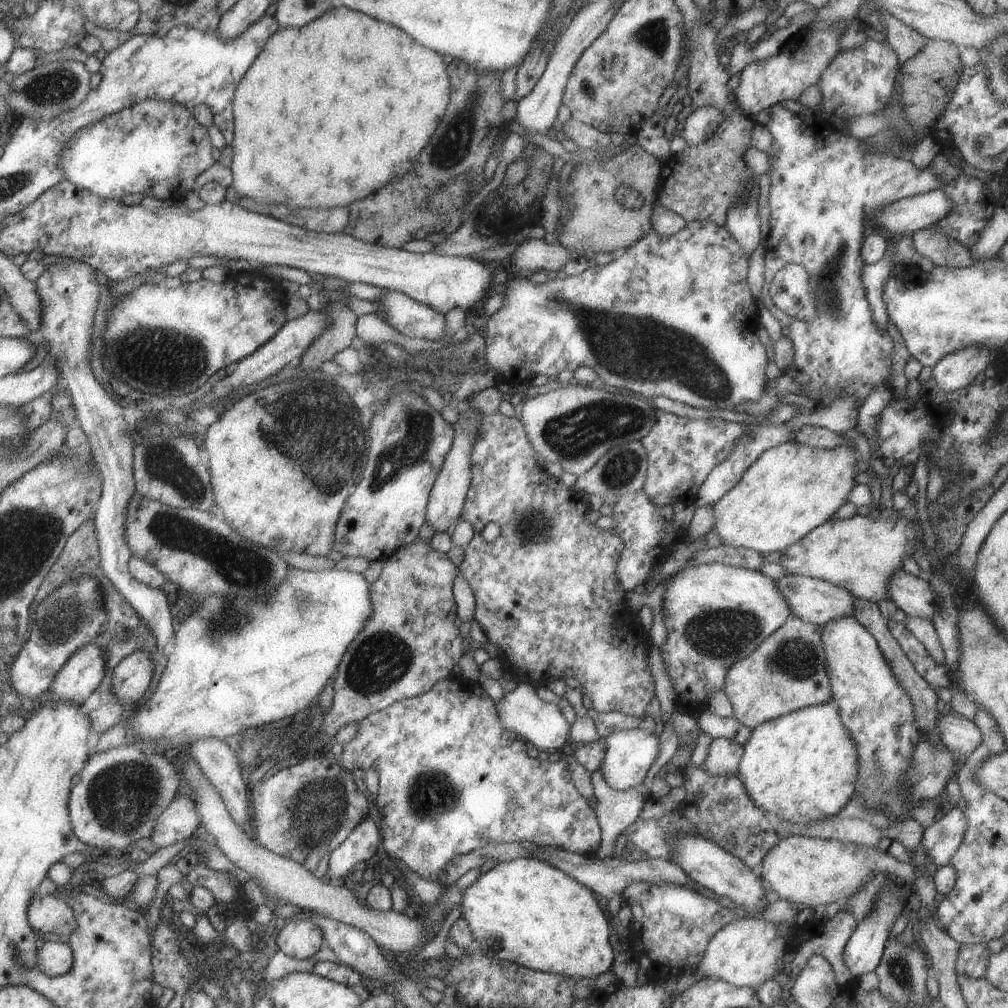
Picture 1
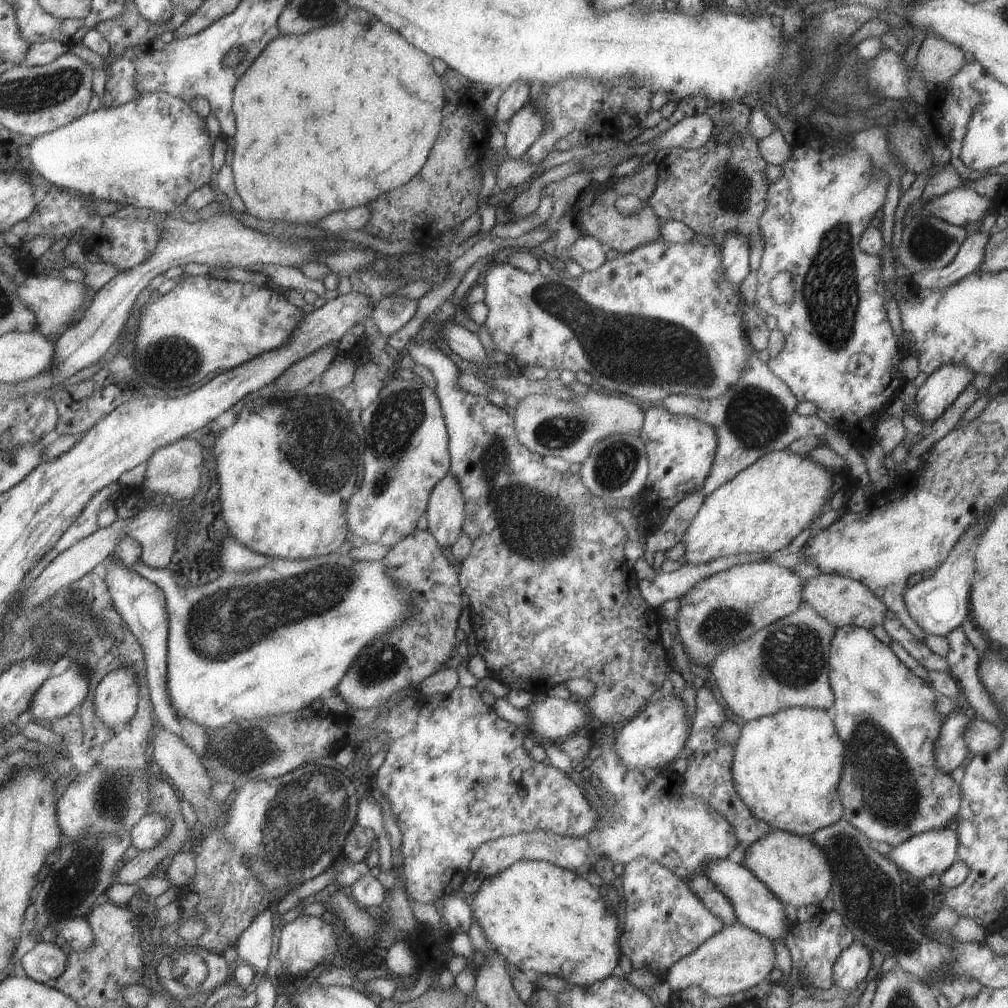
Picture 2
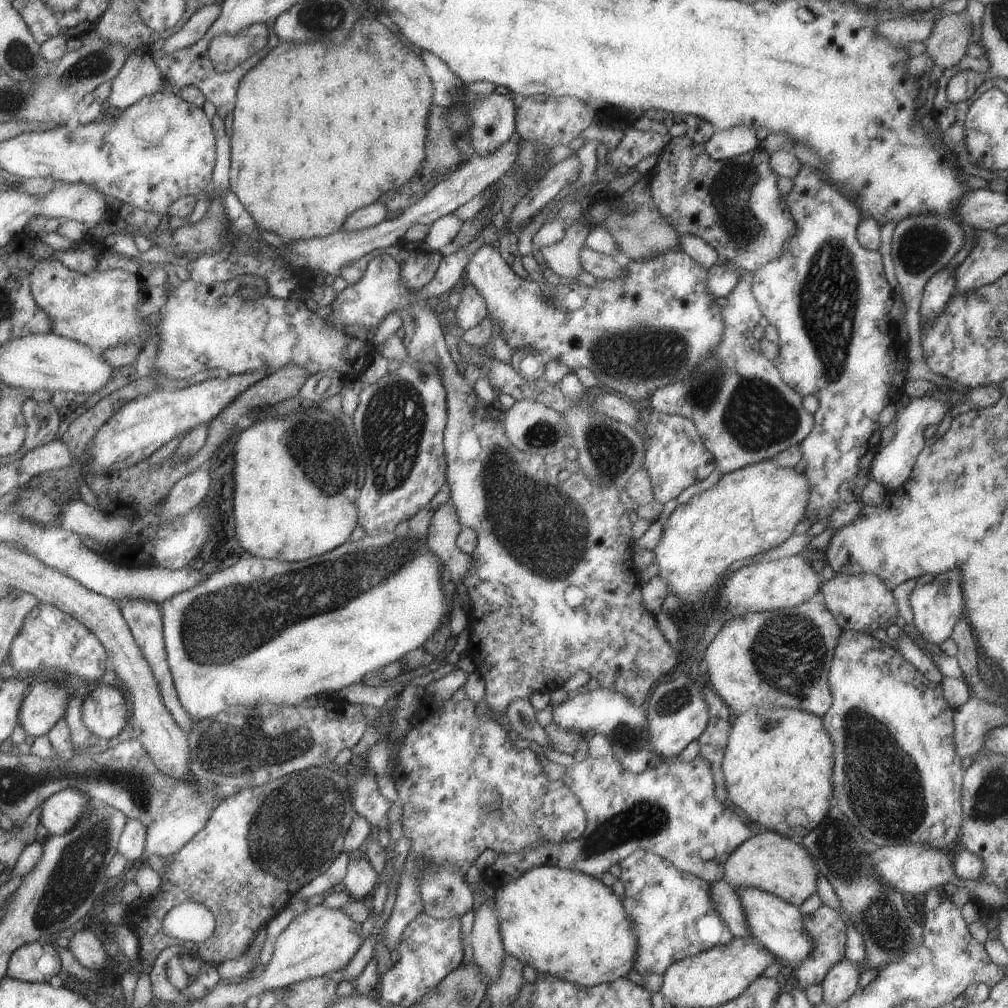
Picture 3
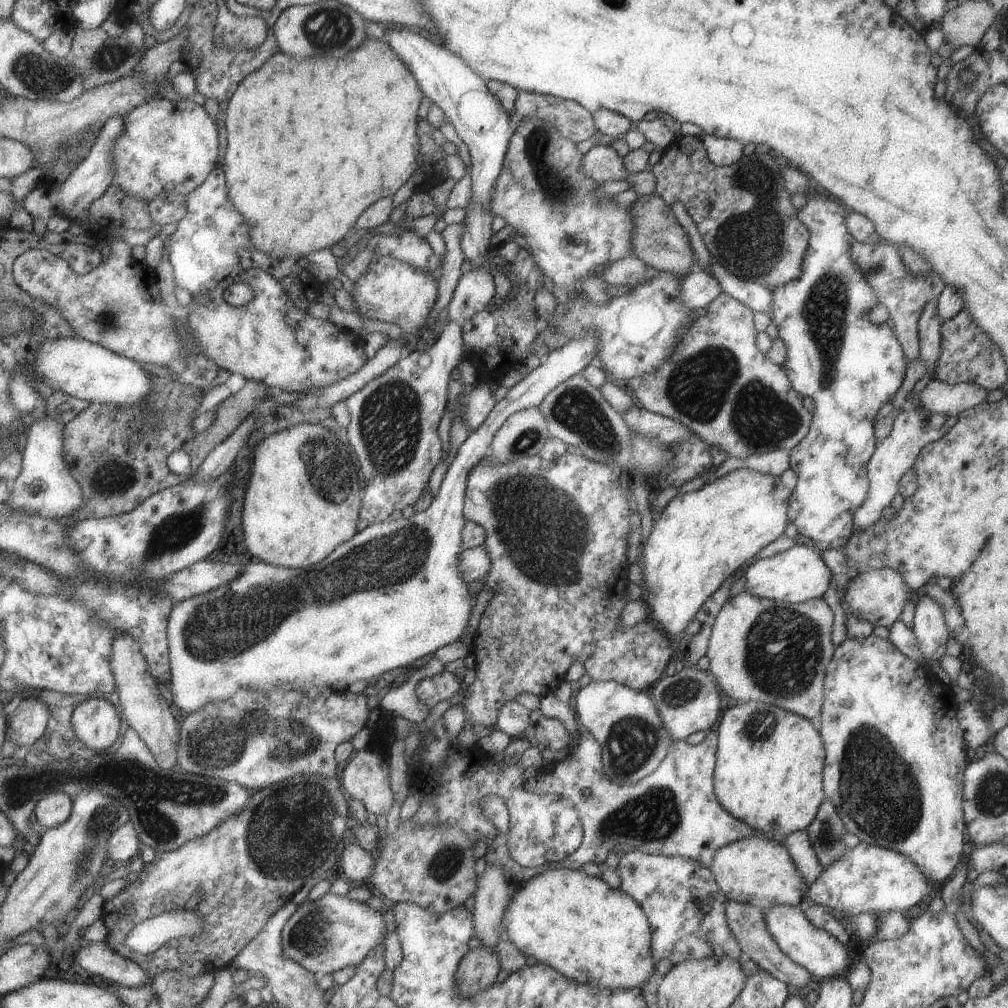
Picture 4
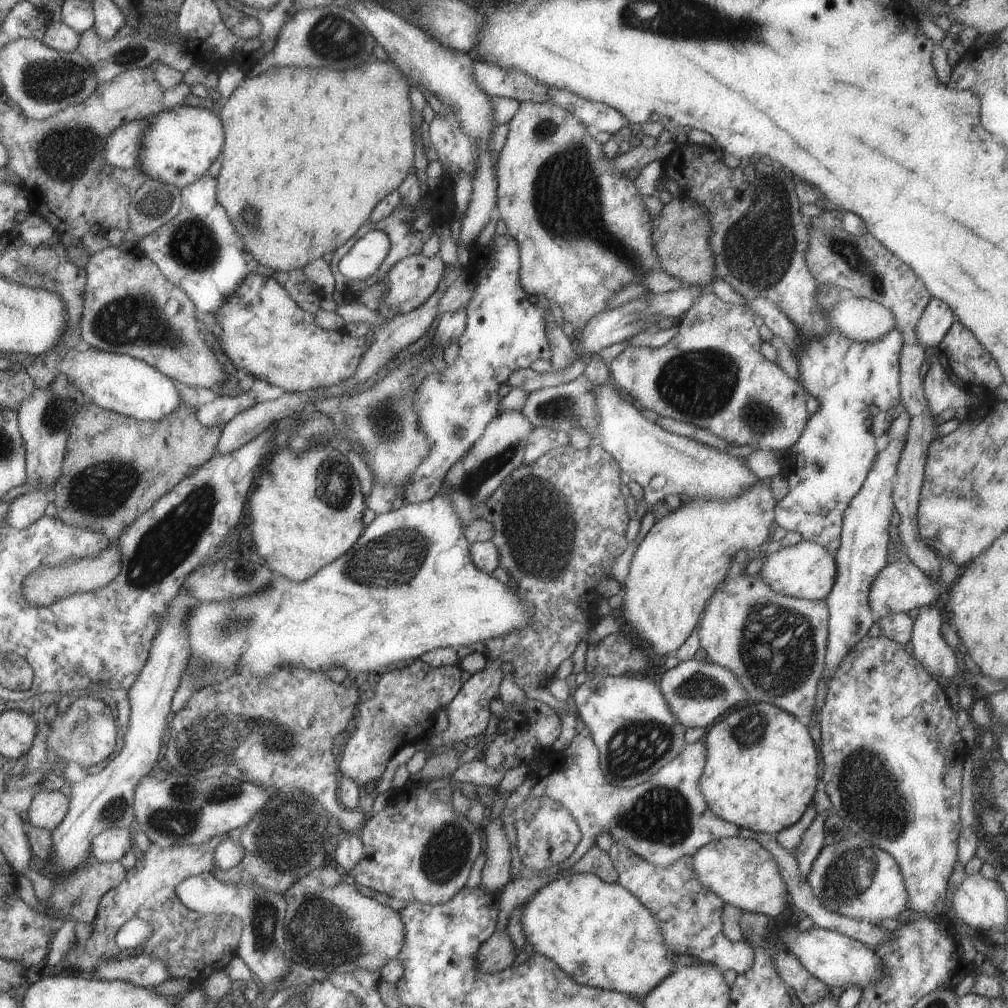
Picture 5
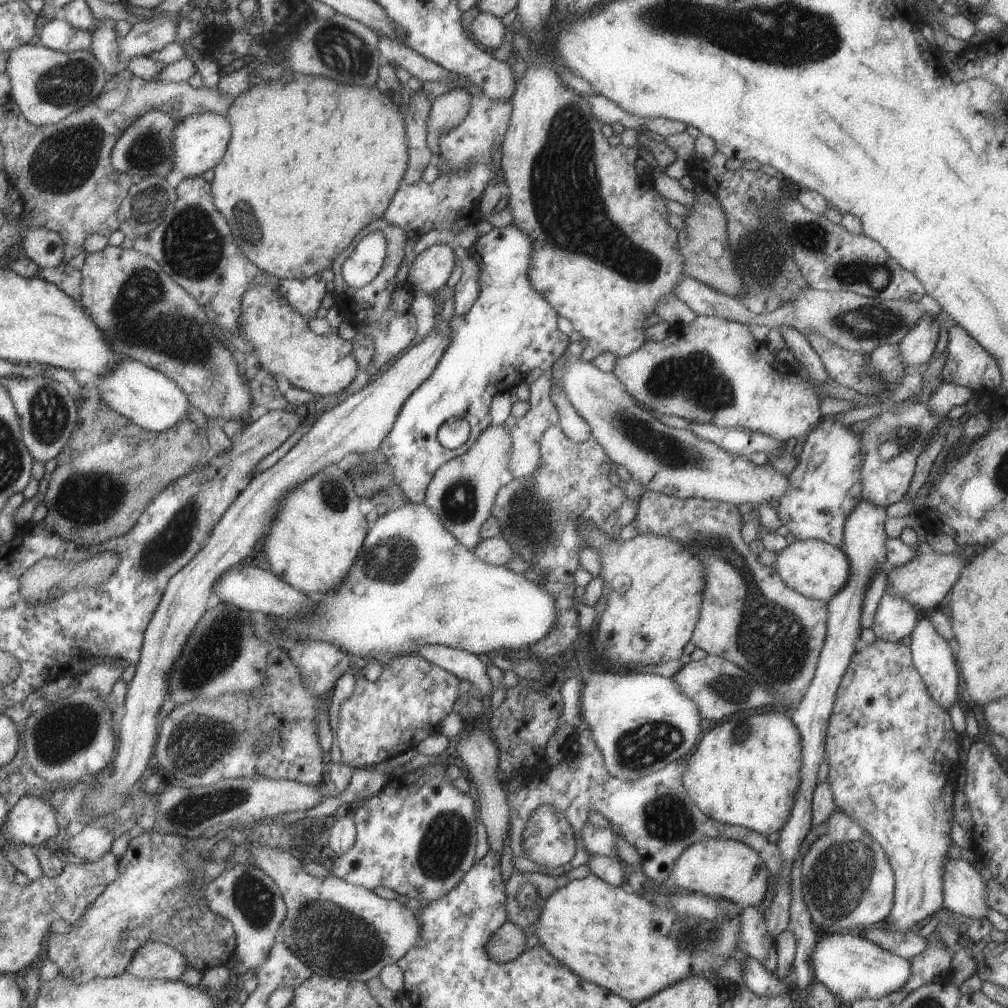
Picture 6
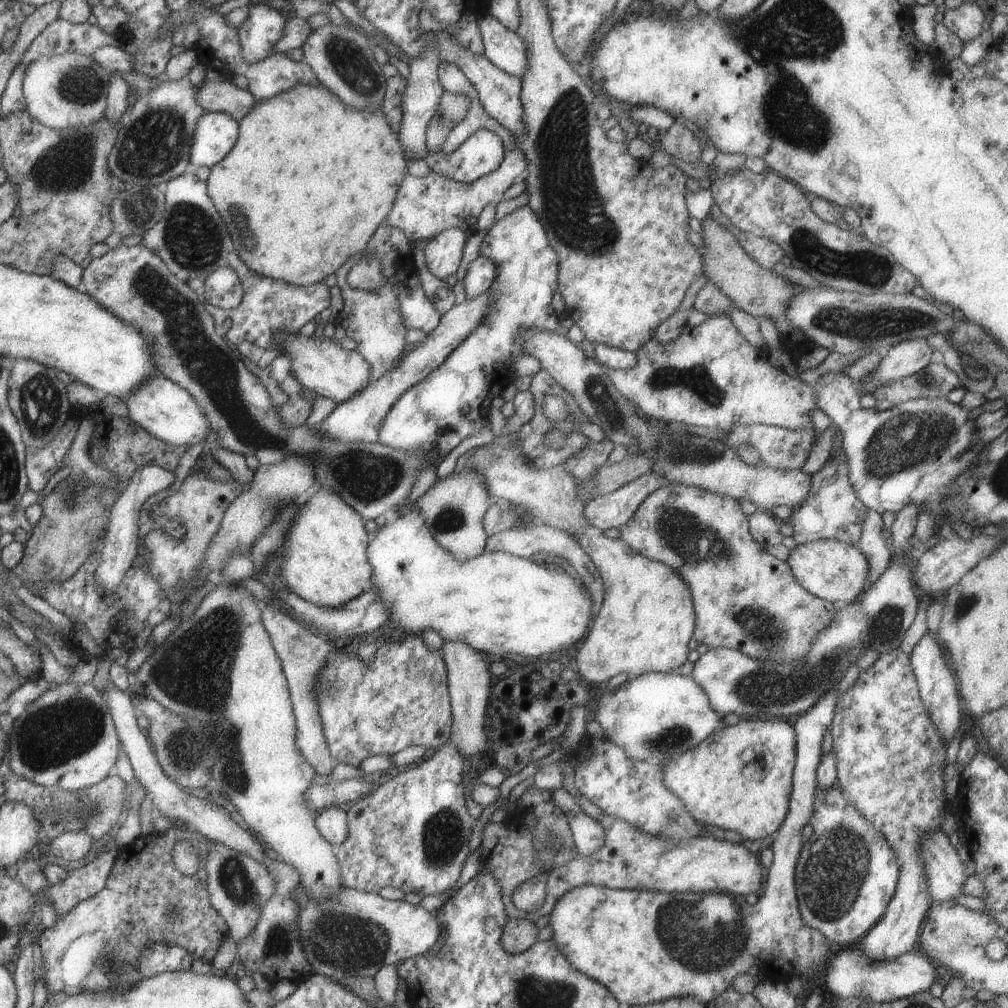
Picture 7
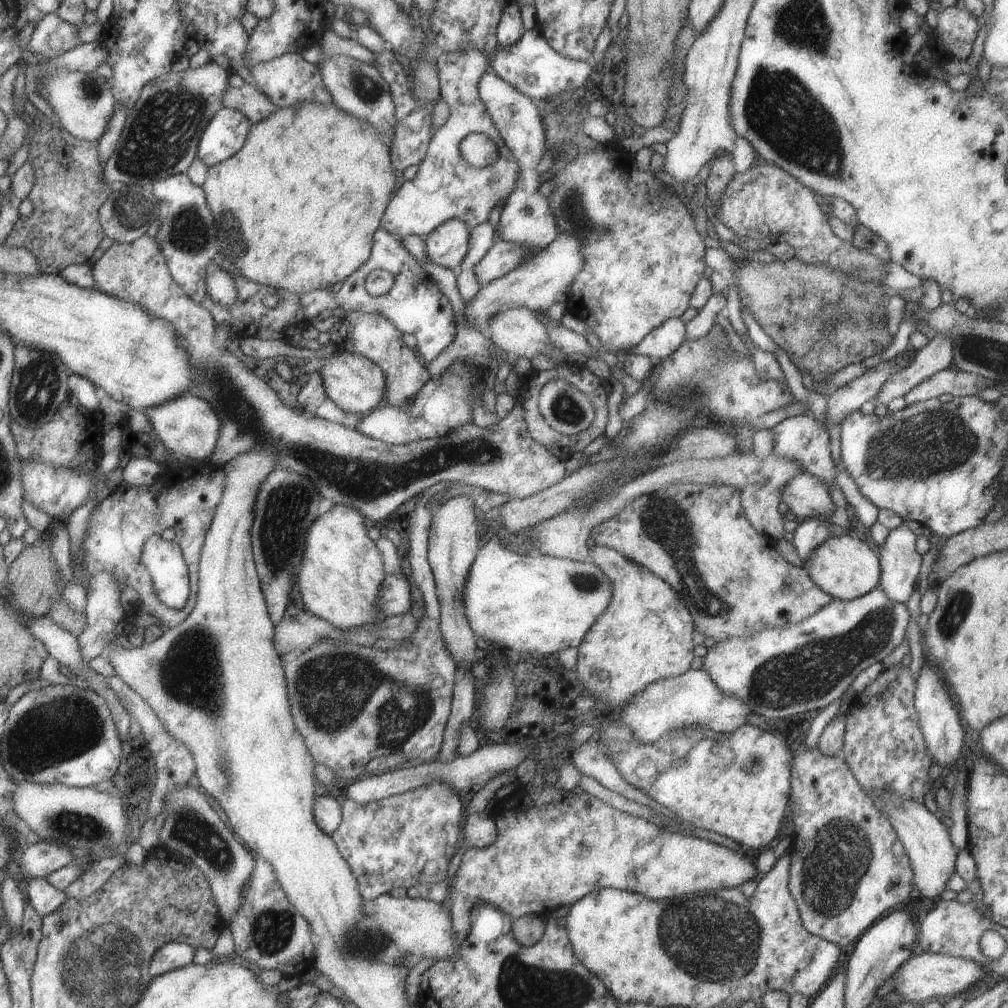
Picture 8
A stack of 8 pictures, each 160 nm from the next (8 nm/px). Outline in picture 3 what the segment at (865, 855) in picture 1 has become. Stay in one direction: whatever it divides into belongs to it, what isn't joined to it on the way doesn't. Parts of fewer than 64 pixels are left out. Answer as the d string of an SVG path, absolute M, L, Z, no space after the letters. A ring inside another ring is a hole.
M766 830L739 844L723 864L723 880L734 890L749 887L763 890L797 907L817 891L817 872L813 858L809 856L809 852L803 848L802 844L795 844L781 834Z

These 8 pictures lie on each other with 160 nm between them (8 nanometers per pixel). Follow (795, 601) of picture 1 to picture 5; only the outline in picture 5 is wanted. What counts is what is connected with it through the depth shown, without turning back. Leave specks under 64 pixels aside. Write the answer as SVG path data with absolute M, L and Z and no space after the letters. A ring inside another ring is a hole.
M902 559L893 564L886 564L882 570L879 570L879 574L875 574L871 588L869 588L867 602L869 602L874 619L877 620L887 614L908 613L910 610L920 610L925 606L931 606L945 589L944 584L939 581L939 577L927 578L927 574L923 574L923 570L919 570L910 561Z

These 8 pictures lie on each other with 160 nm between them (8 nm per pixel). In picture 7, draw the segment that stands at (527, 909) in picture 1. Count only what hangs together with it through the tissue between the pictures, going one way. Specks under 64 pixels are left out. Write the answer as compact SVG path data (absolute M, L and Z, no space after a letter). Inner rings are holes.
M831 687L826 693L822 694L822 697L818 698L818 701L808 711L800 713L793 724L796 740L796 759L794 760L794 767L792 770L792 789L790 792L787 814L777 830L777 837L770 845L772 848L772 863L768 868L765 887L760 897L757 899L757 902L748 905L744 901L744 897L726 892L661 892L644 891L641 889L610 889L592 884L582 884L581 886L568 890L561 898L557 899L557 902L555 902L551 909L548 922L552 930L551 940L555 943L559 952L567 959L567 962L570 962L571 966L575 967L575 970L586 974L589 978L605 986L617 999L617 1002L620 1003L622 1007L625 1007L630 1005L646 1005L660 1000L667 1000L668 998L685 996L695 997L696 1001L703 1001L706 1004L707 1001L712 1001L718 994L730 988L733 978L735 978L737 974L745 974L749 966L756 966L757 969L761 968L763 972L767 972L771 981L783 981L785 983L791 975L797 975L801 980L803 980L803 978L805 978L805 980L807 980L807 978L811 980L813 972L817 970L817 966L821 966L821 964L823 966L826 965L825 960L827 960L827 952L829 952L829 941L818 930L807 927L802 921L798 909L794 874L797 858L799 858L799 853L804 843L803 837L801 837L801 829L809 822L809 817L812 813L814 790L816 787L816 768L819 764L820 756L822 755L821 740L823 740L823 735L827 732L827 727L831 724L836 699L837 688Z

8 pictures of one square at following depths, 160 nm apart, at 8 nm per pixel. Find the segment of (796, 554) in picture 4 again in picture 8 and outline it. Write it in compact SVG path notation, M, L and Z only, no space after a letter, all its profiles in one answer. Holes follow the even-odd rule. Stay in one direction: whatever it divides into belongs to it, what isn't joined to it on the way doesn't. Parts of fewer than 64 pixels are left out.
M847 534L831 535L823 544L814 548L802 564L809 578L833 599L850 601L879 585L877 551L865 536L851 538Z

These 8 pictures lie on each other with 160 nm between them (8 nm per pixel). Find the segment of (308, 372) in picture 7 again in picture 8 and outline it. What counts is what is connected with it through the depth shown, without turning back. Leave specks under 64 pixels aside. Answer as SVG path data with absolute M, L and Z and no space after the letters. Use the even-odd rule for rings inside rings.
M339 350L324 358L323 365L318 369L326 397L331 399L343 412L367 414L371 409L383 404L384 378L381 369L374 365L366 356Z

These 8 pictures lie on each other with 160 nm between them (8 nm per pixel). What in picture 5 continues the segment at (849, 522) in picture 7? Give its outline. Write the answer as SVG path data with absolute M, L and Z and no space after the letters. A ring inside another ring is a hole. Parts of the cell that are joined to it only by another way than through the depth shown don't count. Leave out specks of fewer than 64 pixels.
M818 286L816 300L827 330L819 338L807 338L806 333L797 330L801 340L795 353L799 364L797 382L819 401L819 408L810 414L797 442L785 451L782 474L789 490L773 510L776 526L797 532L802 541L823 546L831 556L839 549L844 511L861 489L877 454L870 406L881 412L891 411L900 403L901 392L901 332L893 328L873 342L853 342L843 338L831 326L827 312L844 293L845 290L833 286Z

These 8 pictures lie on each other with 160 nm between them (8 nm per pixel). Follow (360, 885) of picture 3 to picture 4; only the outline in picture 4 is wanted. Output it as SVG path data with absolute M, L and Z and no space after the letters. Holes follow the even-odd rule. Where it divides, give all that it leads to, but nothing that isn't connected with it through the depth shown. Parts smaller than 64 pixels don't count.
M347 839L339 856L341 870L353 882L367 883L375 860L372 854L363 850L357 842Z

